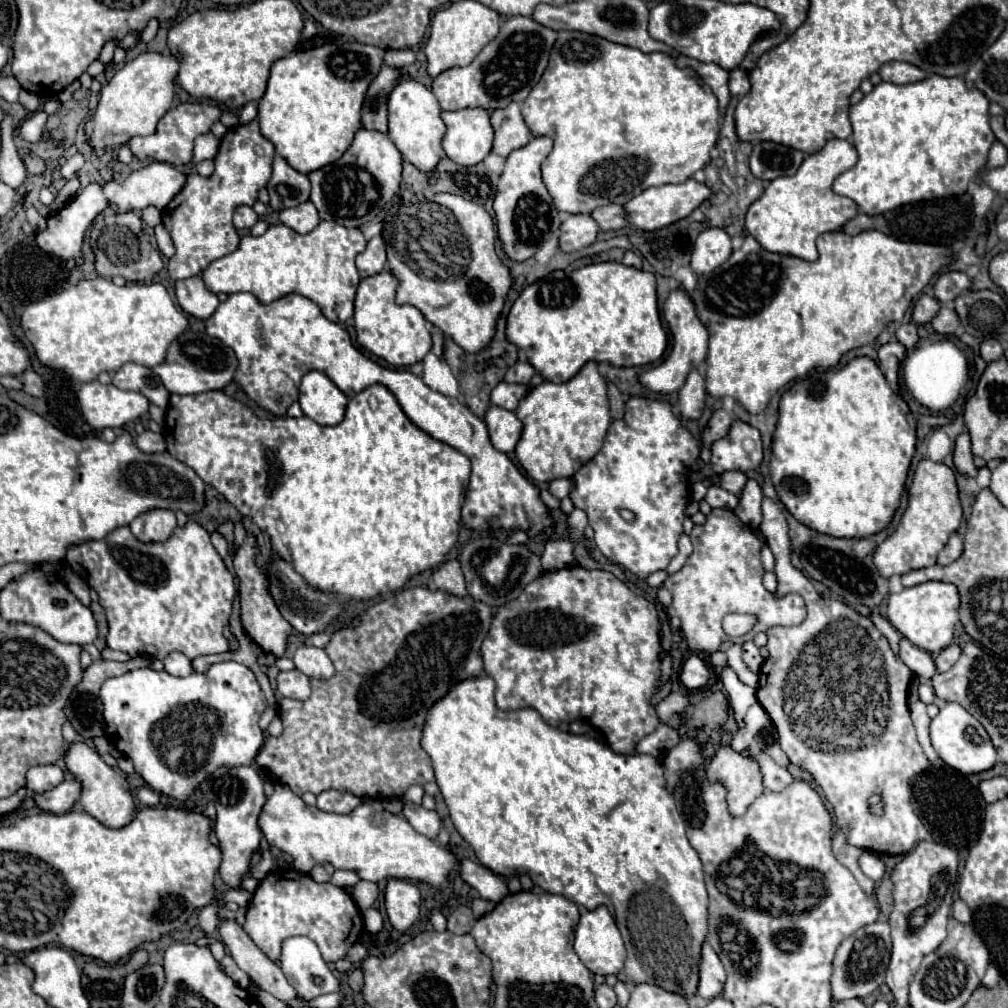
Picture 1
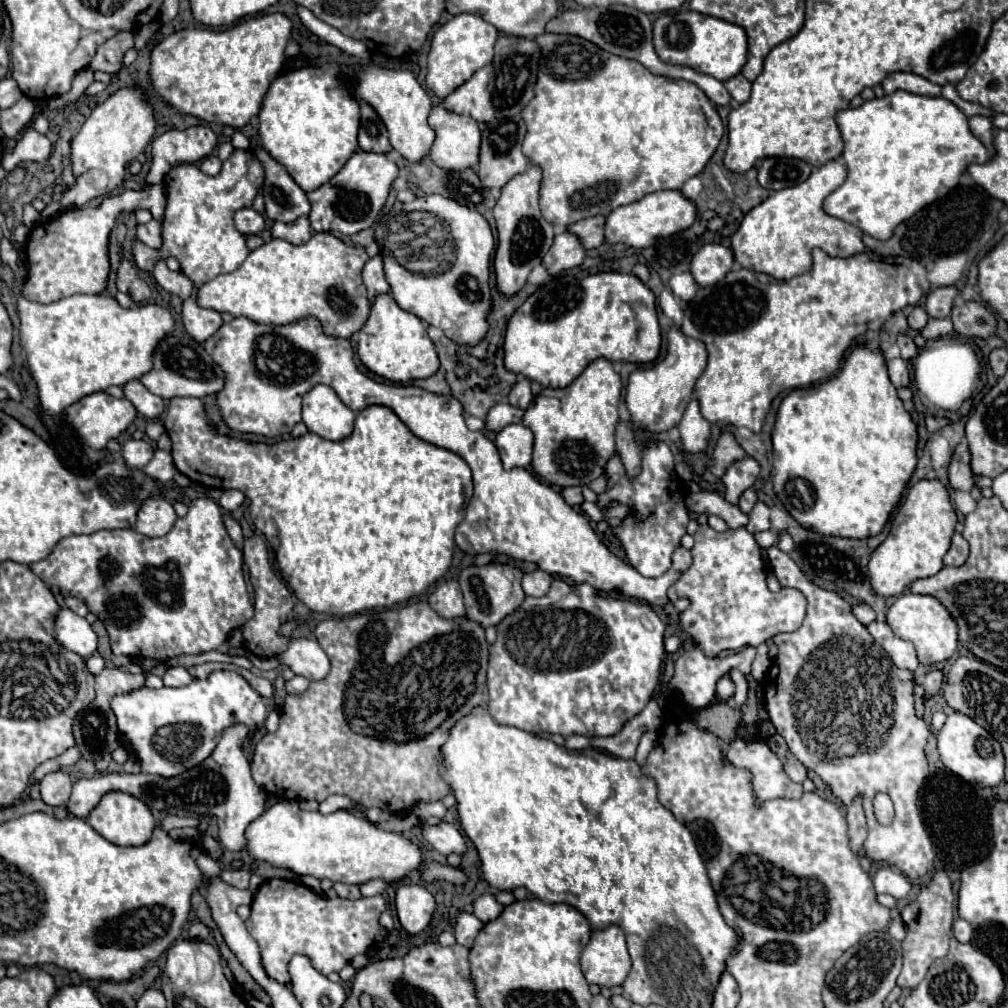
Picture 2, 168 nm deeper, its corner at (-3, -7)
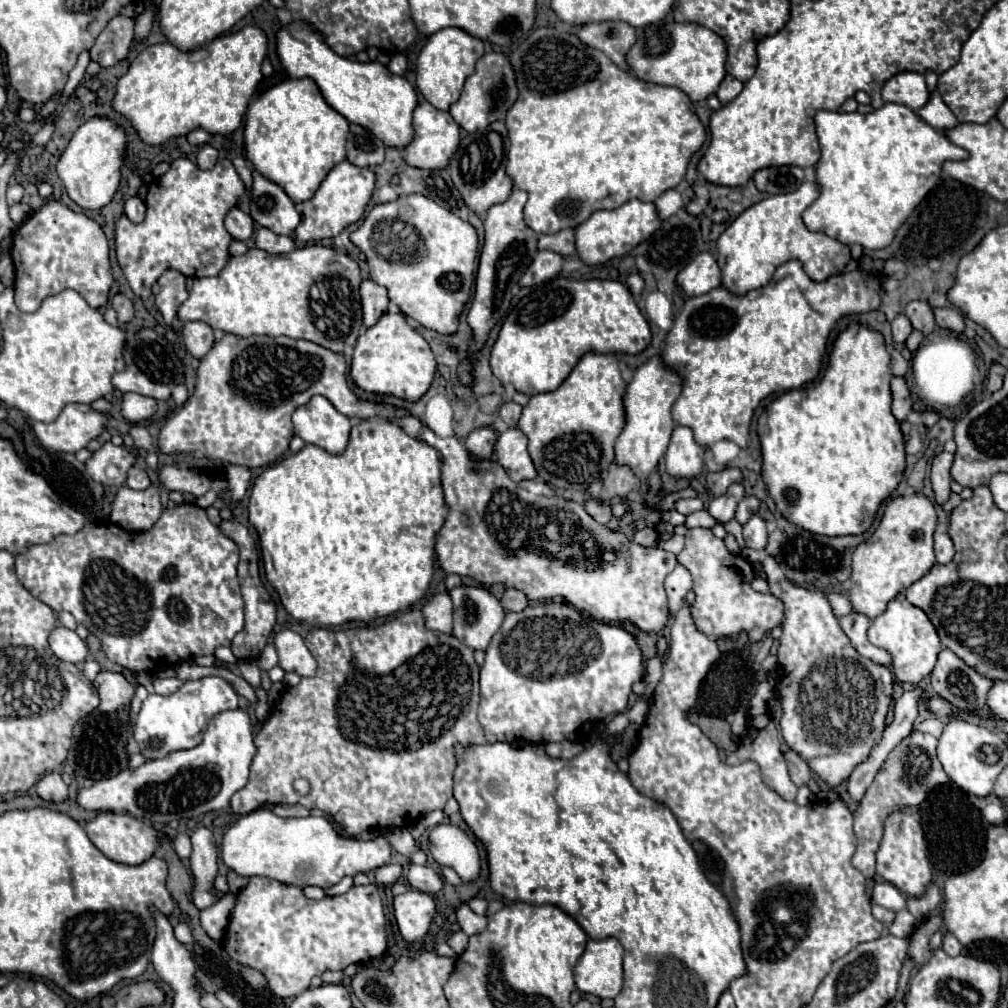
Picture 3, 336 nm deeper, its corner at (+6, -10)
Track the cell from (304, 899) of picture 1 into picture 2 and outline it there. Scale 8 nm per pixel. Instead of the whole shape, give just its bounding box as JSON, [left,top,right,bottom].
[245,879,387,985]

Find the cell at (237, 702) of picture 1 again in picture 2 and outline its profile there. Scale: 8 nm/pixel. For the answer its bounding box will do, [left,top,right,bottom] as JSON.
[111,671,267,775]

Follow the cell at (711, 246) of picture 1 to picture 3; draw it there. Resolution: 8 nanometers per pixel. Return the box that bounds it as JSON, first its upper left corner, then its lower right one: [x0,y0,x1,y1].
[676,252,722,296]

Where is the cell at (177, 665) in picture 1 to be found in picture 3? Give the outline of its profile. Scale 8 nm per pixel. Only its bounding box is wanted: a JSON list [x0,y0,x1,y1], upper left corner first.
[152,678,184,696]

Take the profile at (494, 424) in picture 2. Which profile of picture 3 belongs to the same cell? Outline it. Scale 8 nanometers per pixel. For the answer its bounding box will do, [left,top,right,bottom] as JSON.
[464,426,498,458]

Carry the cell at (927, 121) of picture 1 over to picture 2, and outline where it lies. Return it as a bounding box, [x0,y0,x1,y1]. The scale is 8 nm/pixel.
[823,91,989,241]

